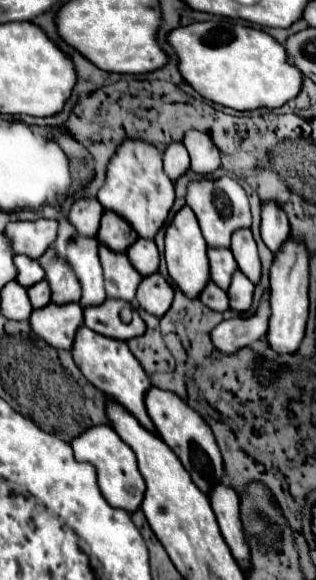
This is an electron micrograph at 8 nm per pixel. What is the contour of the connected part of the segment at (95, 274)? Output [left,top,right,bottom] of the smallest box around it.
[53,218,105,306]

